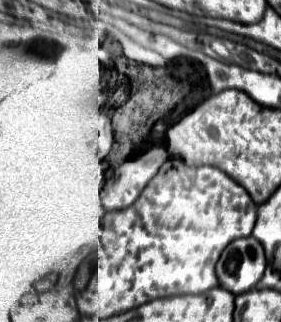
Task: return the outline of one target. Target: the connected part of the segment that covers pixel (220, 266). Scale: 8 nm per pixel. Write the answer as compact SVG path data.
M252 236L232 240L216 264L218 286L232 292L234 296L248 292L260 282L264 268L264 248L258 240Z

